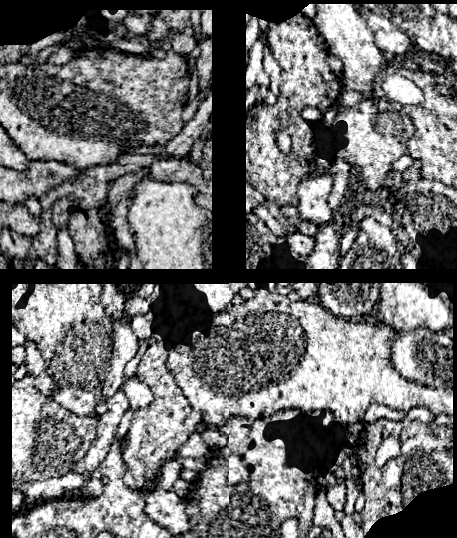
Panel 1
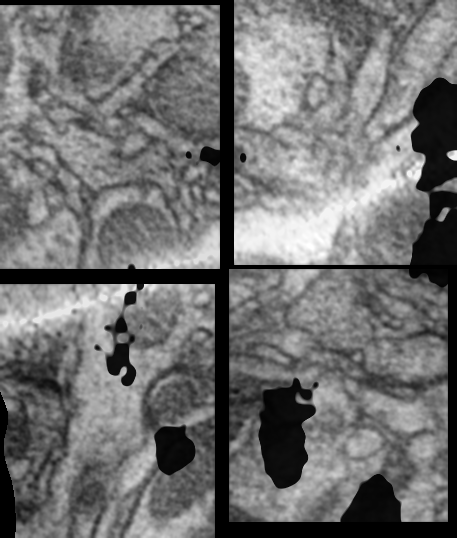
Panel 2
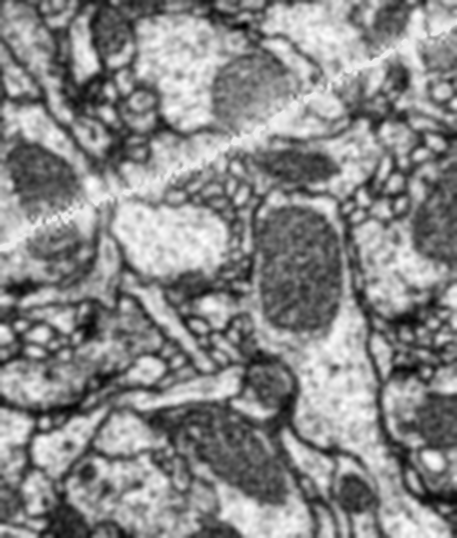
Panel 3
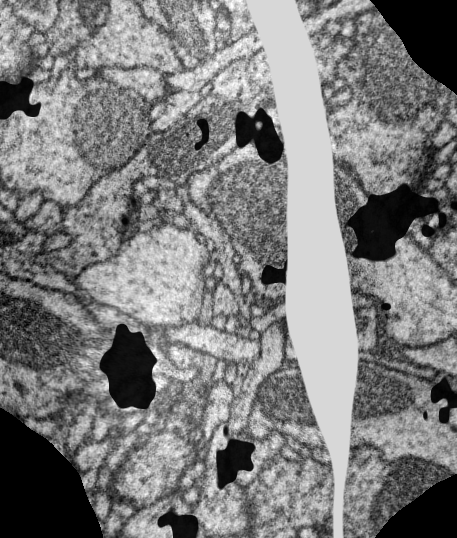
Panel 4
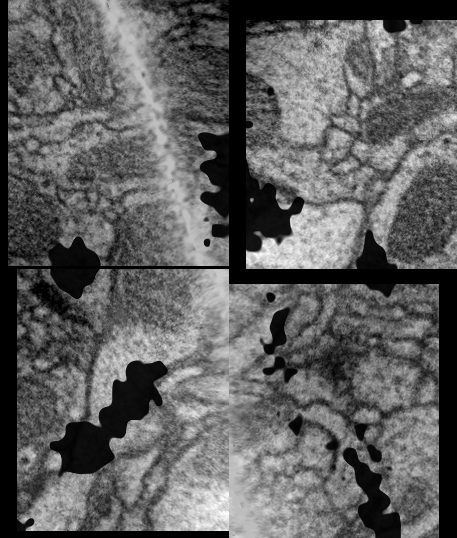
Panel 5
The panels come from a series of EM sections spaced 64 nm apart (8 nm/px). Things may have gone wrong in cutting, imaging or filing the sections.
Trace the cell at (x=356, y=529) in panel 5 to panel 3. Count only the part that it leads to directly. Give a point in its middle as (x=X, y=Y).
(x=38, y=495)

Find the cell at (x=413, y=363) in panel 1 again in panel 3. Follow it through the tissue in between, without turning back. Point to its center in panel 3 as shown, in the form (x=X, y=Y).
(x=355, y=489)

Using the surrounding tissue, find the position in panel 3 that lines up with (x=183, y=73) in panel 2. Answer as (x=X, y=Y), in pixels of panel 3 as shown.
(x=258, y=70)

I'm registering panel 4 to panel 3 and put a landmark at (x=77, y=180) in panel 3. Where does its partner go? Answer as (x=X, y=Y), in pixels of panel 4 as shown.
(x=14, y=296)

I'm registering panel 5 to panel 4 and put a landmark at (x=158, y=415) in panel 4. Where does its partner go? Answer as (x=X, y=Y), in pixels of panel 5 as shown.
(x=357, y=340)

